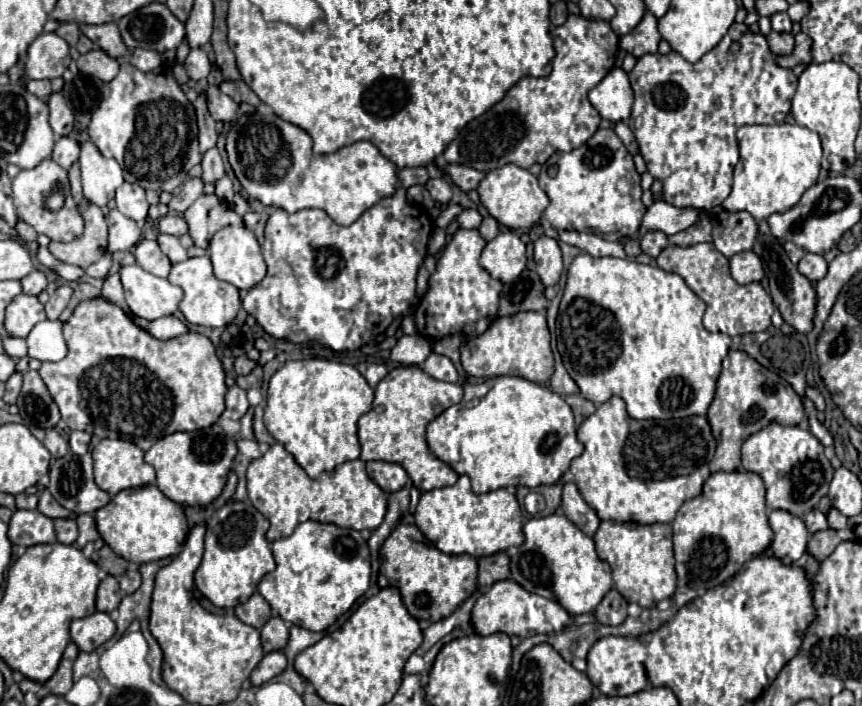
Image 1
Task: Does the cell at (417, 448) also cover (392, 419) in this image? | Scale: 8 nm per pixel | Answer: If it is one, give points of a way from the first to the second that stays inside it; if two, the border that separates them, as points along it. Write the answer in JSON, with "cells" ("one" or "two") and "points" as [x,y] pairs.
{"cells":"one","points":[[417,446],[398,428]]}

